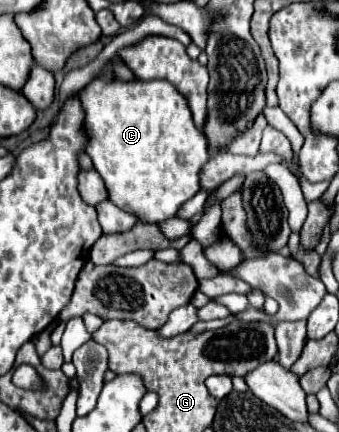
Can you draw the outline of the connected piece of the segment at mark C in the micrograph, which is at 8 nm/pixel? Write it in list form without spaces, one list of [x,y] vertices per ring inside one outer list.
[[[95,79],[93,83],[87,85],[87,89],[79,95],[79,99],[83,101],[83,109],[85,109],[85,127],[89,133],[89,143],[85,147],[85,153],[93,159],[95,169],[99,171],[99,175],[103,177],[107,189],[109,189],[109,199],[123,211],[135,215],[139,221],[145,223],[161,223],[165,219],[171,219],[177,215],[177,211],[181,209],[181,205],[185,201],[189,201],[193,195],[197,195],[197,191],[201,191],[201,169],[203,165],[211,159],[209,151],[207,151],[207,139],[203,139],[203,131],[199,131],[193,123],[193,115],[187,103],[187,97],[179,91],[175,91],[175,87],[171,87],[171,83],[167,81],[119,81],[115,79],[113,83],[103,83],[99,79]]]

